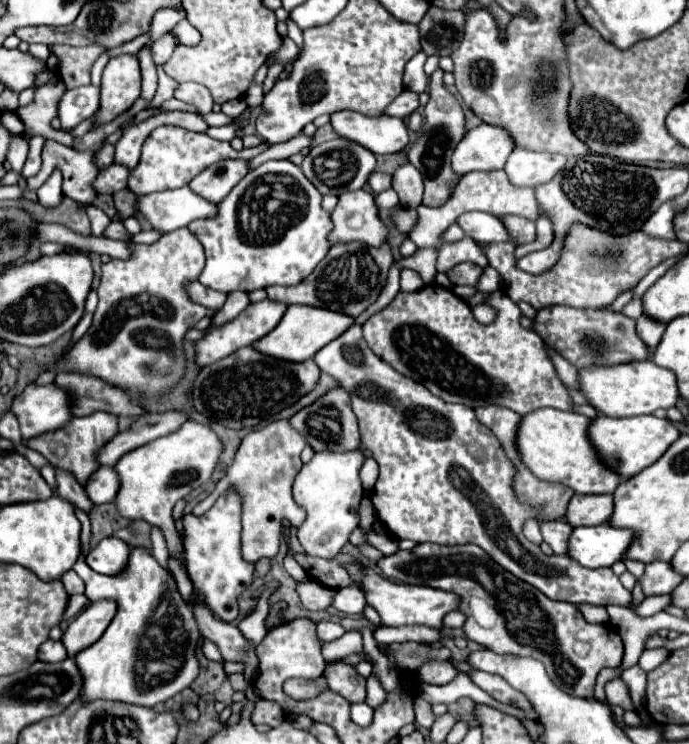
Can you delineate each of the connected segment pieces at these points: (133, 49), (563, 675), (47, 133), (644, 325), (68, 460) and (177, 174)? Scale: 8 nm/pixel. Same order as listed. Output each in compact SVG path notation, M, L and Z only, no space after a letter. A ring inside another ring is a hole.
M143 34L143 36L135 38L135 40L131 40L131 42L123 44L123 46L117 46L115 50L109 52L109 56L115 58L115 56L121 56L121 54L137 54L141 50L141 46L147 42L147 38L149 38L149 34Z
M417 544L413 550L399 550L393 556L385 556L377 562L377 566L383 570L383 574L395 582L403 584L421 584L421 586L431 586L439 590L447 590L453 594L459 594L459 610L467 614L467 624L463 626L463 632L467 634L469 640L481 644L483 648L495 652L495 654L509 654L509 656L531 656L535 660L541 660L545 664L547 674L551 680L567 694L577 696L577 698L591 698L595 680L601 668L615 668L621 664L623 658L623 642L615 626L605 626L605 624L589 624L585 622L583 614L575 604L569 602L555 602L549 600L545 594L535 590L533 586L527 586L523 580L515 578L511 572L503 570L497 562L491 562L491 556L475 546L475 544L465 544L465 546L439 546L439 544ZM471 598L479 598L489 604L489 608L495 610L497 622L489 628L477 624L477 620L471 616L467 604Z
M53 78L49 84L35 90L35 100L29 106L13 110L25 126L25 134L39 136L43 134L49 140L55 140L65 146L73 146L73 136L53 130L51 120L57 116L57 102L65 92L65 84L59 78Z
M641 314L637 318L637 334L643 338L643 342L649 346L651 352L657 348L663 330L665 330L665 322L655 322L653 318L647 318L647 314Z
M95 412L91 416L75 416L71 418L71 422L51 434L45 434L43 438L33 438L33 440L27 440L27 446L41 452L51 466L59 468L59 470L65 470L65 472L71 472L75 476L75 480L85 486L87 484L87 478L99 468L99 462L97 462L97 454L99 450L117 434L117 416L113 414L107 414L107 412Z
M159 126L145 140L143 150L141 150L141 158L139 158L135 170L129 172L127 190L131 190L135 196L143 196L143 194L151 194L151 192L157 192L157 190L183 188L201 170L205 170L207 166L211 166L215 162L237 158L251 160L261 152L269 149L269 146L271 144L263 142L257 147L244 148L241 151L237 151L231 148L229 142L213 140L207 134L191 132L191 130L185 130L185 128L179 128L179 126Z

